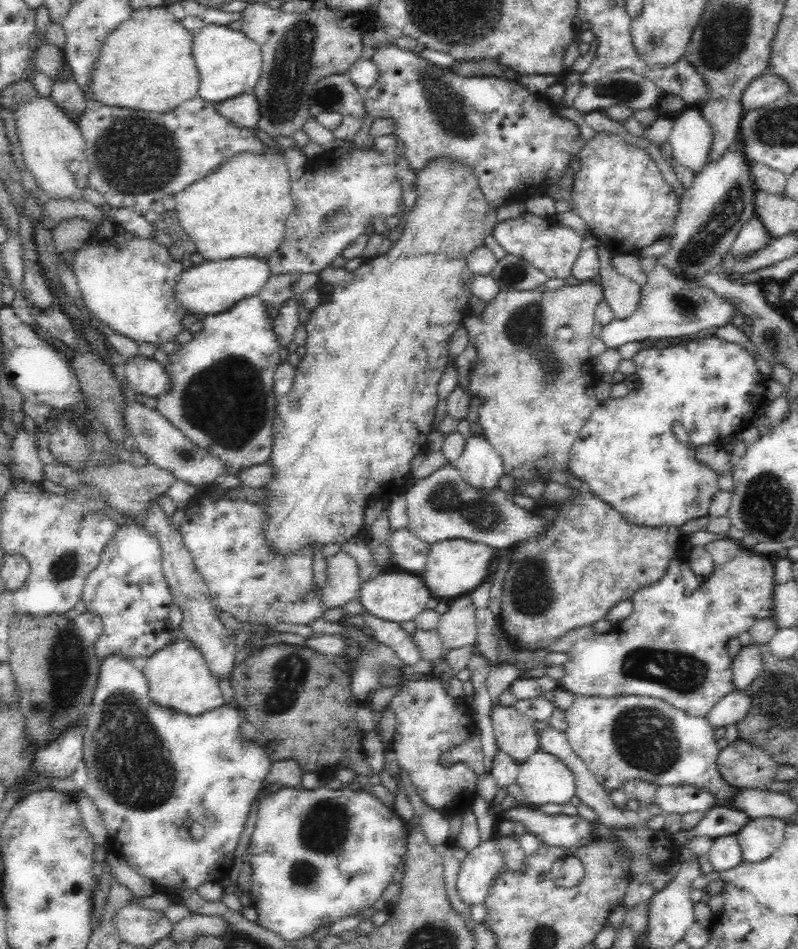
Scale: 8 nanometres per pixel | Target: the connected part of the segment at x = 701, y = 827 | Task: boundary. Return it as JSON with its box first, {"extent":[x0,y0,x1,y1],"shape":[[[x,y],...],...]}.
{"extent":[673,803,749,844],"shape":[[[718,803],[706,810],[695,828],[681,831],[679,835],[673,836],[673,840],[676,844],[679,840],[684,843],[693,837],[708,837],[714,840],[725,835],[736,835],[749,819],[744,811]]]}

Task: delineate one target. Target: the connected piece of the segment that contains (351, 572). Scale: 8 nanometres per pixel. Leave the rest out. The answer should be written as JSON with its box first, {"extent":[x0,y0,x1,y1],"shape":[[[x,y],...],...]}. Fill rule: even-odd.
{"extent":[321,551,360,610],"shape":[[[338,551],[326,560],[327,580],[321,588],[322,603],[326,610],[342,607],[350,600],[358,598],[360,577],[356,559],[343,551]]]}

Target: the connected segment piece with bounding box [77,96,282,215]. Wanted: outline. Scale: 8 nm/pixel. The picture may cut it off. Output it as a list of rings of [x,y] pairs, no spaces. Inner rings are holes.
[[[200,96],[190,98],[166,114],[98,104],[94,109],[87,108],[80,116],[77,125],[86,141],[86,160],[90,163],[88,186],[102,193],[108,207],[114,210],[120,207],[130,208],[140,215],[145,215],[155,200],[183,191],[234,155],[245,152],[254,154],[282,152],[282,148],[278,151],[262,143],[254,135],[256,128],[236,126],[217,113],[215,103],[208,102]]]

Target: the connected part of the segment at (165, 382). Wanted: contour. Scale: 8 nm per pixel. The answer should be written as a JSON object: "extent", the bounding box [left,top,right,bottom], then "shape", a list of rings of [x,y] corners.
{"extent":[120,355,170,398],"shape":[[[137,355],[127,360],[120,374],[130,393],[146,394],[146,396],[158,398],[166,394],[166,390],[170,390],[170,377],[164,365],[154,359]]]}

